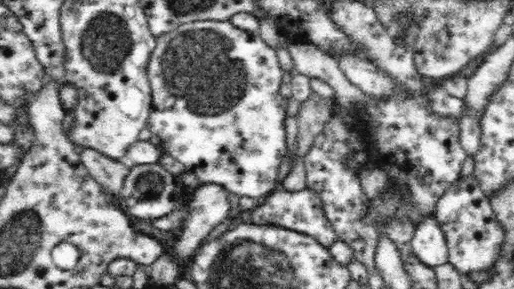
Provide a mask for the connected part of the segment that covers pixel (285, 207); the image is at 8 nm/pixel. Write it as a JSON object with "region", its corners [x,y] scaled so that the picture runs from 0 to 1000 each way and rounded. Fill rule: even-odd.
{"region":[[[599,651],[582,661],[549,654],[516,682],[512,706],[488,723],[496,772],[519,772],[560,789],[560,796],[588,799],[617,827],[636,855],[646,851],[658,827],[646,772],[628,730],[628,699],[619,668]]]}

